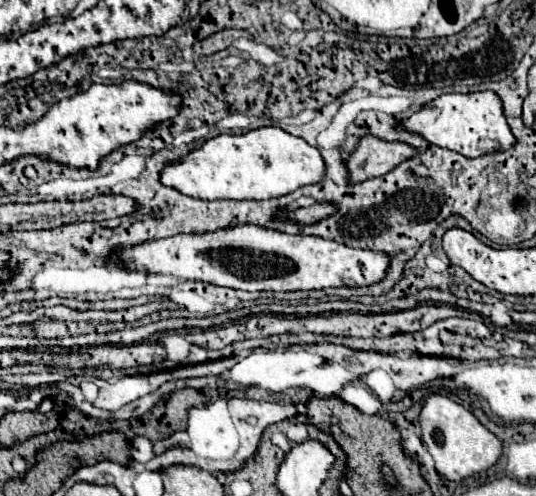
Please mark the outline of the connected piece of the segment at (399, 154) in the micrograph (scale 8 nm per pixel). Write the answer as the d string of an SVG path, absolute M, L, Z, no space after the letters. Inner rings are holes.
M366 135L360 139L356 149L344 159L344 163L348 167L350 183L360 183L392 171L396 165L414 155L416 149L406 143L388 143Z

